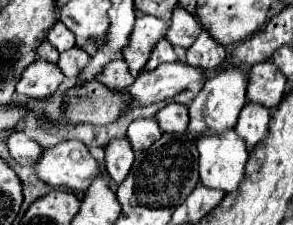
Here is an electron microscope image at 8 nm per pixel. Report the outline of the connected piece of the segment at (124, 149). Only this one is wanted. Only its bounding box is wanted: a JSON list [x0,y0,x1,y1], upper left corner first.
[104,139,134,183]

